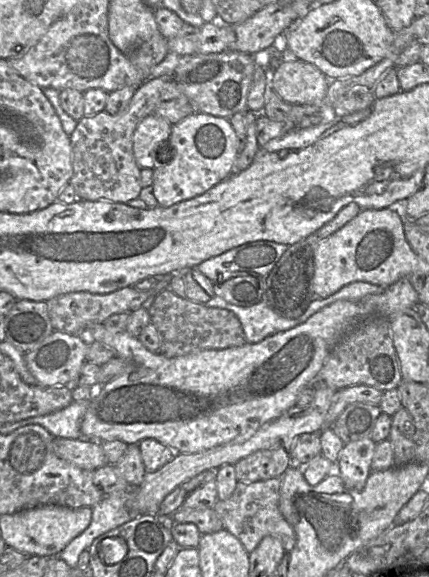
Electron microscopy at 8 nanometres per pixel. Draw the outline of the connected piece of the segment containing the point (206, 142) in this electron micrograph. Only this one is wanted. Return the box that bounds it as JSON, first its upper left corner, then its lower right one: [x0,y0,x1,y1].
[153,113,238,207]

